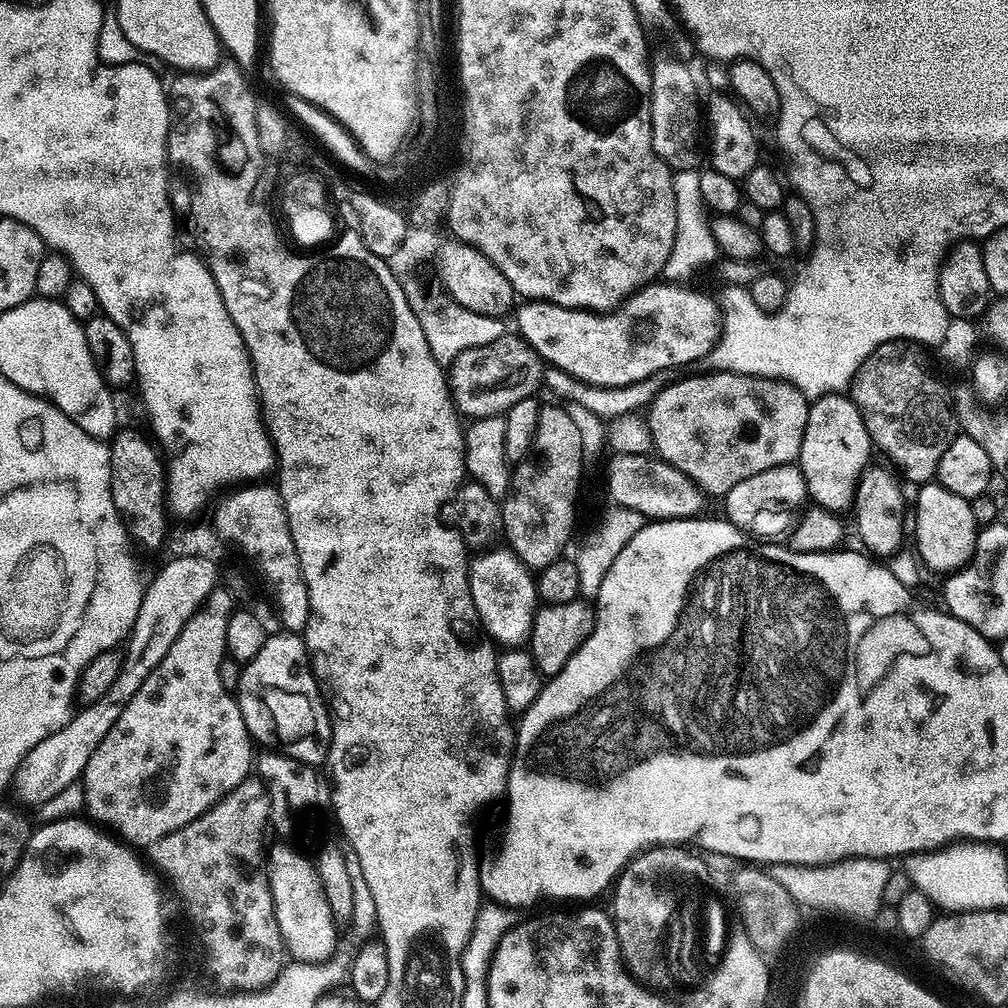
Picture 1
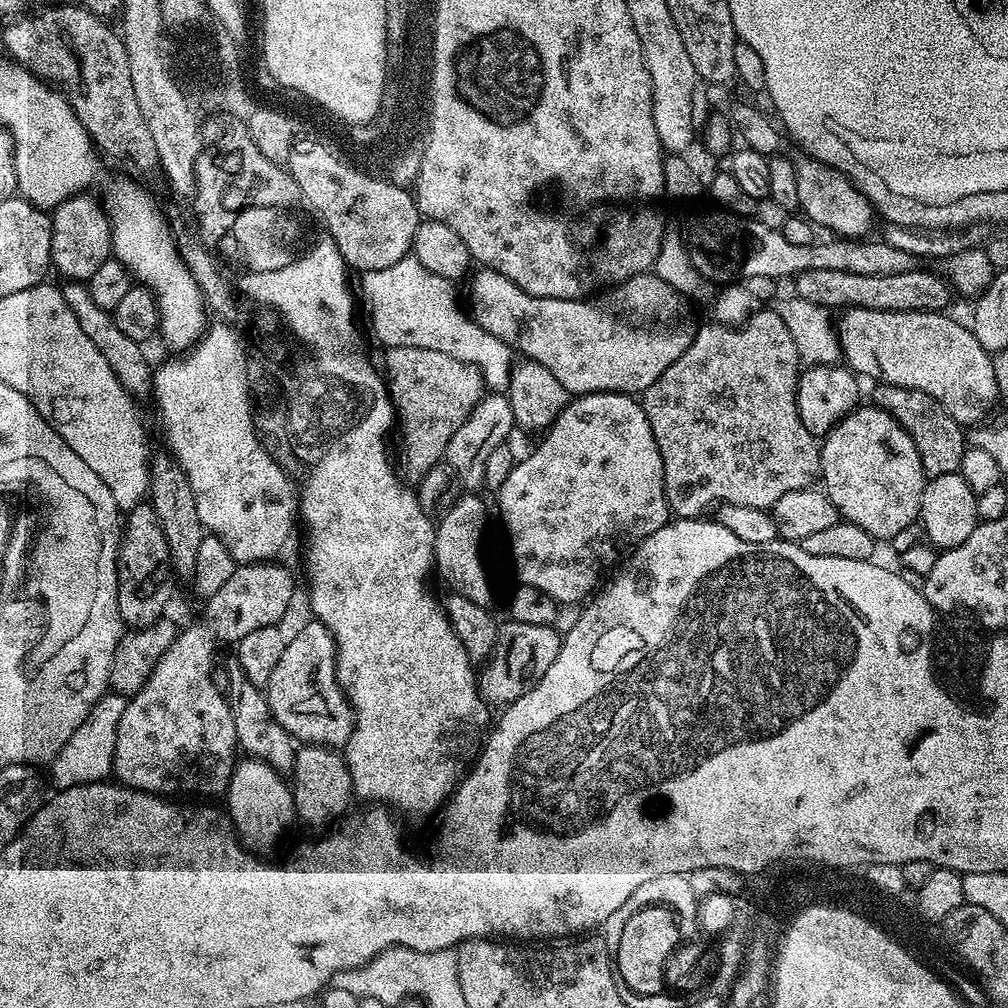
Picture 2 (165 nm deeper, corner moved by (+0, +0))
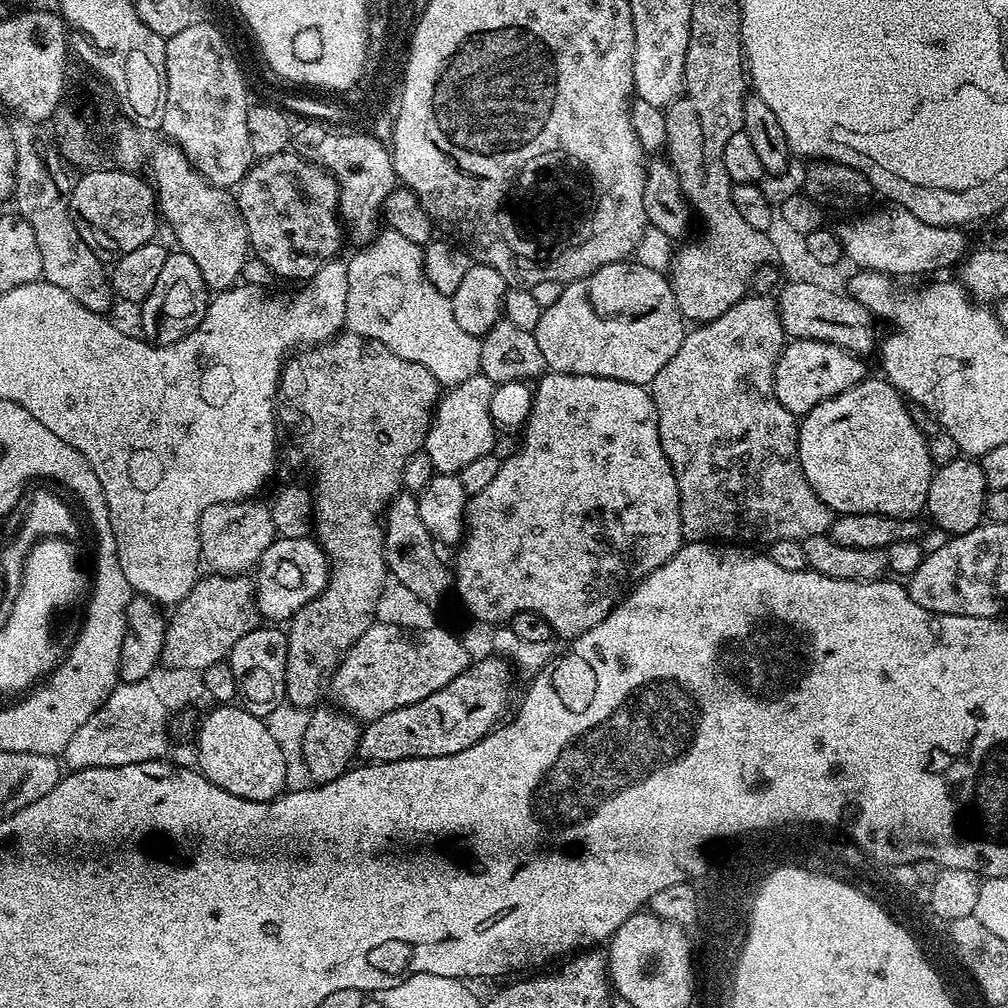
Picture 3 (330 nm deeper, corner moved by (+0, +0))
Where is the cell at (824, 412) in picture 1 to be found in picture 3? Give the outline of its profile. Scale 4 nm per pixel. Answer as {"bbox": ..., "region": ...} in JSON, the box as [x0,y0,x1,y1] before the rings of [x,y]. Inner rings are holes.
{"bbox":[774,339,865,414],"region":[[[793,339],[785,343],[776,363],[776,377],[774,378],[774,390],[778,394],[778,402],[782,402],[782,406],[786,406],[786,410],[790,410],[793,414],[803,414],[814,410],[814,406],[850,390],[865,379],[864,364],[860,360],[863,359],[859,355],[846,352],[838,345],[828,344],[824,340]]]}

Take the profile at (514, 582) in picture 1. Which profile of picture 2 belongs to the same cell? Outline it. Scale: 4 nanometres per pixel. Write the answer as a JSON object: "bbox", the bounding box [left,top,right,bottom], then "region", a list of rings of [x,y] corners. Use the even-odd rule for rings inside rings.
{"bbox":[434,496,492,605],"region":[[[464,496],[454,504],[447,509],[448,513],[445,511],[439,517],[441,520],[436,524],[434,551],[439,571],[441,568],[448,575],[449,582],[456,587],[453,589],[470,598],[470,602],[491,605],[492,576],[488,573],[488,548],[484,545],[488,540],[488,508],[476,496]]]}

